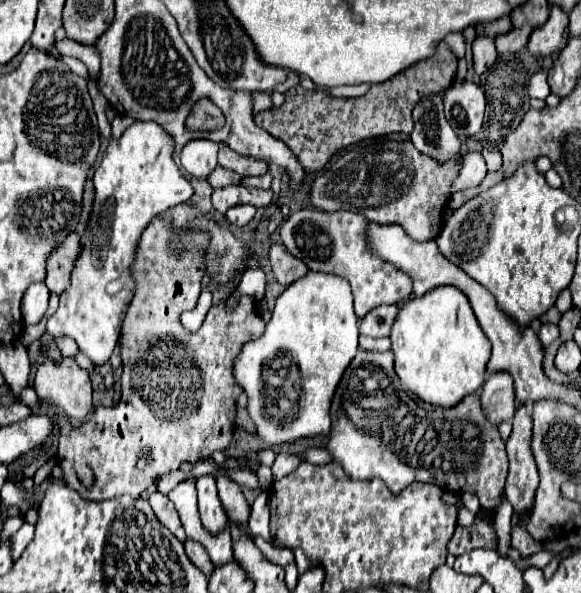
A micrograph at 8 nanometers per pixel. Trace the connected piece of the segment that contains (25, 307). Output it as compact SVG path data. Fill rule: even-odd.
M34 283L30 285L30 289L26 289L22 299L22 317L26 325L38 323L44 317L48 309L48 299L50 299L50 291L46 289L44 283Z

